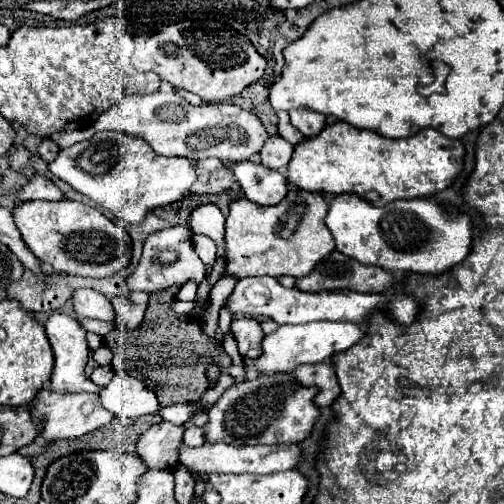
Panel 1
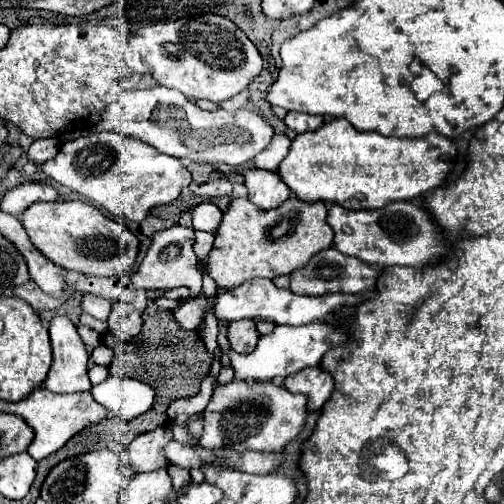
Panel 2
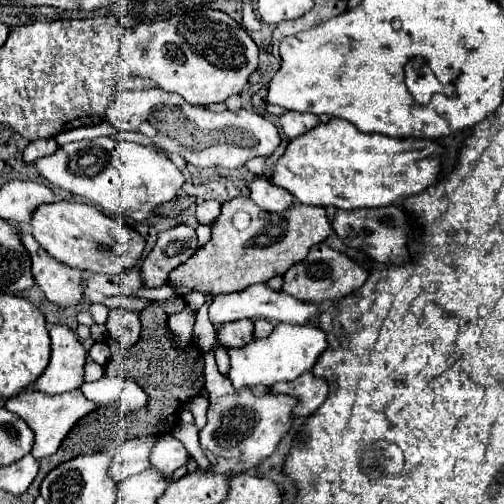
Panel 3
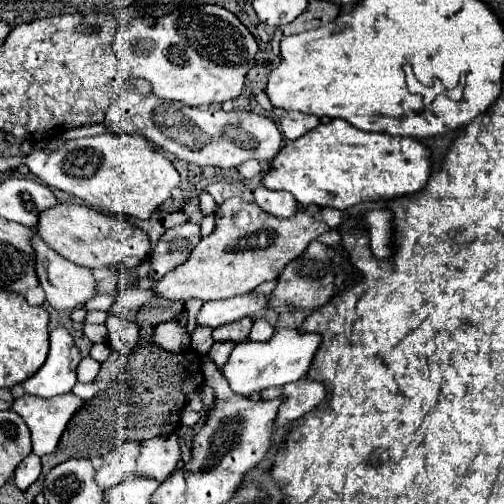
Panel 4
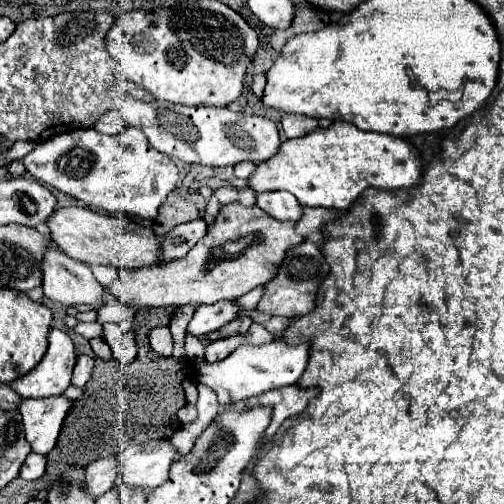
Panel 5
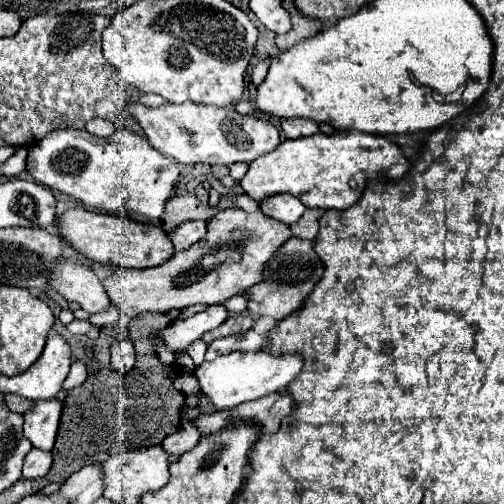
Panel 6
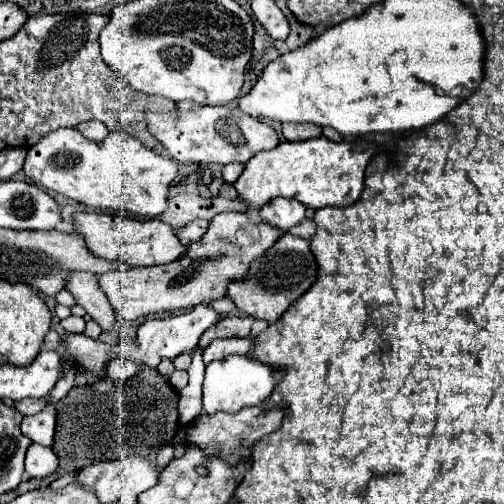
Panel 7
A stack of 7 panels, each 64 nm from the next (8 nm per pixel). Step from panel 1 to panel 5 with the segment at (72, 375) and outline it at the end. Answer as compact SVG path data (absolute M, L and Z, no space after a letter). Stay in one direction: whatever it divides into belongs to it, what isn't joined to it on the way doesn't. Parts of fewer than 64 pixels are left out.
M50 330L48 342L42 362L32 372L10 384L22 398L58 396L72 384L72 370L78 356L68 332Z

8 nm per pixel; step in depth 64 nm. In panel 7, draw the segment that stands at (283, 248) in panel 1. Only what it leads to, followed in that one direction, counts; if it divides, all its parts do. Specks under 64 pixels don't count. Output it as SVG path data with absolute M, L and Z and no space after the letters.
M224 212L210 220L202 240L188 244L182 258L148 268L128 268L124 272L106 272L100 276L100 288L108 296L116 314L124 320L136 320L148 314L192 310L198 304L210 304L228 294L228 284L248 278L254 260L270 250L282 232L260 220L252 222L246 212Z

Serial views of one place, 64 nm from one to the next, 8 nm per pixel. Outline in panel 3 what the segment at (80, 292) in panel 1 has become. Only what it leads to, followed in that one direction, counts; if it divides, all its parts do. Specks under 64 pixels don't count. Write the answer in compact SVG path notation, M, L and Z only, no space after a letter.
M92 302L90 304L90 314L94 318L96 324L106 324L106 316L108 316L108 308L102 302Z

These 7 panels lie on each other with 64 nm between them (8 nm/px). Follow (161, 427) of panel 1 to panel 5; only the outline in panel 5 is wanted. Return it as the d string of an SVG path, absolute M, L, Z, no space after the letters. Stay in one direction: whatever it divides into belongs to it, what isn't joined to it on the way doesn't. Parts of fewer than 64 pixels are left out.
M118 456L100 458L86 466L86 484L92 496L102 496L106 490L114 488L118 478Z

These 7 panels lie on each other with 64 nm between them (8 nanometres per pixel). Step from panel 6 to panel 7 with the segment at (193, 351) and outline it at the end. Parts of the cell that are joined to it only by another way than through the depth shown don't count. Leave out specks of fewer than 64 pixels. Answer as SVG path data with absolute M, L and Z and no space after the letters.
M198 346L192 352L192 366L188 370L190 382L188 386L180 392L180 402L178 402L178 414L180 414L180 424L188 426L192 418L196 418L202 412L202 380L204 380L204 362L202 358L203 348Z

